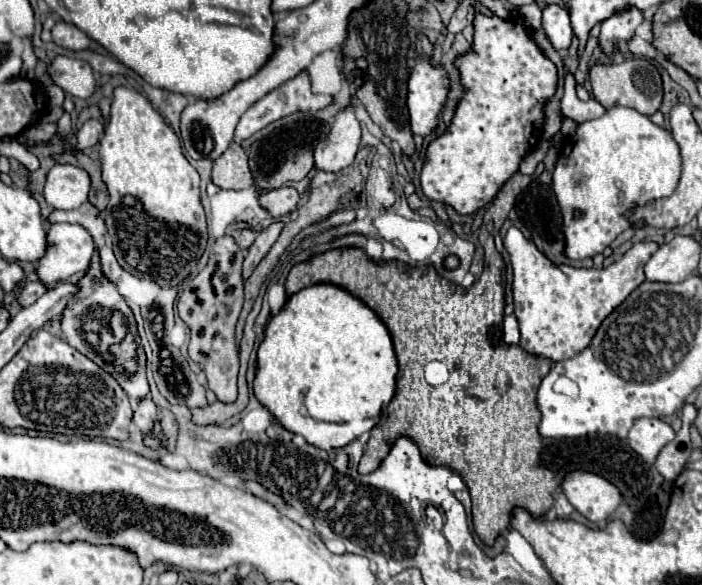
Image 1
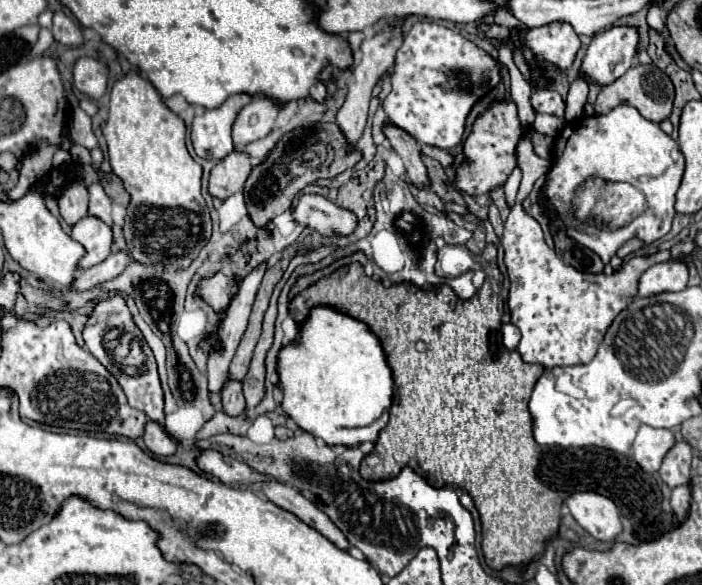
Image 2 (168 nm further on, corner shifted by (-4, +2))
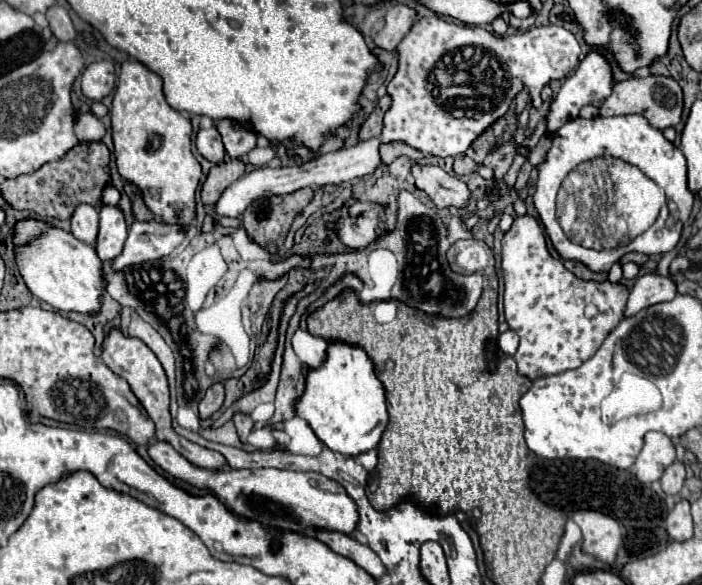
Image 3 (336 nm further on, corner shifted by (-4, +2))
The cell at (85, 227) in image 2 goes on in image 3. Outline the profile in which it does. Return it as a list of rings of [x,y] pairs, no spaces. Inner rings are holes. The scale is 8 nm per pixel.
[[[105,206],[99,212],[101,228],[97,238],[97,254],[103,262],[117,258],[123,252],[123,244],[127,240],[127,222],[125,214],[119,206]]]

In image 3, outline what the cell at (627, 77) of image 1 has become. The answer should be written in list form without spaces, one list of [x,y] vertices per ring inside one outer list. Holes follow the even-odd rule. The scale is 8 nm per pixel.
[[[647,76],[647,78],[629,78],[613,86],[613,94],[603,102],[601,116],[621,116],[621,114],[643,114],[649,124],[657,130],[665,130],[681,122],[683,112],[683,92],[673,78],[665,76]]]

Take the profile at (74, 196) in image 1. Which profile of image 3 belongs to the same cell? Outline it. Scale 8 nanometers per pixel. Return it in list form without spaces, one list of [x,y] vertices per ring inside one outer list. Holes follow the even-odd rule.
[[[79,204],[75,208],[73,218],[71,218],[71,232],[81,242],[87,242],[87,244],[95,246],[97,232],[99,232],[99,214],[97,214],[97,210],[93,206]]]

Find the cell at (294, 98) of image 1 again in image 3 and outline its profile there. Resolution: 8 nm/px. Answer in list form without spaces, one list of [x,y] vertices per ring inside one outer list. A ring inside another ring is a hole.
[[[219,120],[219,122],[215,122],[215,128],[219,130],[223,144],[225,144],[225,150],[231,158],[241,158],[243,154],[247,154],[249,150],[255,148],[257,134],[241,128],[237,122]]]

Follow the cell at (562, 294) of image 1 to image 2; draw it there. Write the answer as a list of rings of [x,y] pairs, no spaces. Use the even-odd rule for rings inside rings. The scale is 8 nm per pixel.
[[[503,44],[499,48],[499,60],[501,60],[501,64],[505,64],[509,68],[511,98],[517,104],[519,118],[521,118],[523,126],[531,126],[531,130],[527,130],[527,134],[521,138],[521,142],[517,146],[517,164],[523,170],[523,180],[519,186],[515,206],[505,222],[505,230],[501,236],[501,246],[505,250],[505,266],[507,266],[509,280],[511,280],[507,304],[511,310],[511,322],[521,330],[521,342],[519,342],[517,350],[525,362],[543,364],[545,368],[587,364],[595,356],[613,318],[621,310],[625,310],[637,296],[637,286],[639,286],[641,274],[649,266],[669,260],[671,254],[670,251],[659,250],[649,256],[633,256],[627,262],[623,262],[623,266],[619,270],[615,270],[611,276],[607,276],[603,272],[601,274],[579,272],[573,266],[563,264],[559,260],[555,250],[545,244],[541,226],[529,214],[525,214],[525,210],[521,206],[523,198],[531,192],[535,180],[541,178],[551,166],[549,160],[535,156],[533,146],[531,146],[531,136],[535,132],[533,130],[535,110],[529,102],[531,86],[519,72],[519,68],[513,64],[509,46]]]

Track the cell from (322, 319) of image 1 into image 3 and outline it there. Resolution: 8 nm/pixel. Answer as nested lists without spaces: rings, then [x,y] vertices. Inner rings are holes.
[[[331,342],[327,354],[329,356],[321,368],[307,372],[307,386],[303,398],[297,402],[297,416],[307,420],[317,438],[333,452],[359,456],[377,448],[371,432],[375,428],[386,428],[385,390],[375,376],[373,362],[359,346]]]

